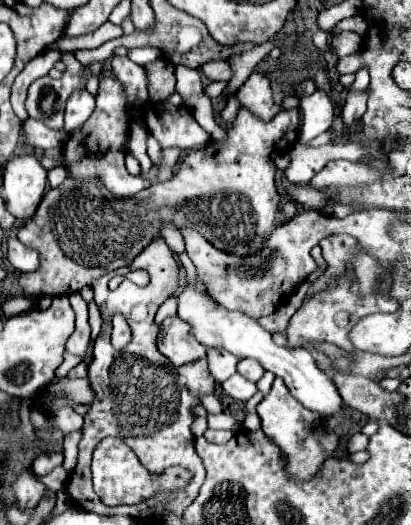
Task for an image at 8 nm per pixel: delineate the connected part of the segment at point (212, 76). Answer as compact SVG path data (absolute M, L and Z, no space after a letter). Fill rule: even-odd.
M225 60L207 62L207 64L201 66L201 72L211 82L215 82L215 80L231 80L231 76L233 76L233 70L229 68L229 62L225 62Z

